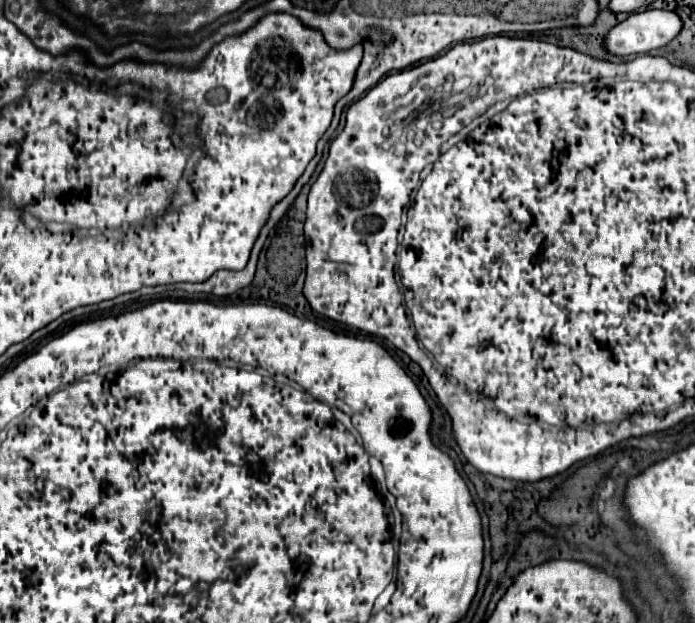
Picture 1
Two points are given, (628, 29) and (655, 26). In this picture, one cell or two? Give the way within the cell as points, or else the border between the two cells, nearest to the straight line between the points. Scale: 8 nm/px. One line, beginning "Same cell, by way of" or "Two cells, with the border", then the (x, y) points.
Same cell, by way of (642, 24)

